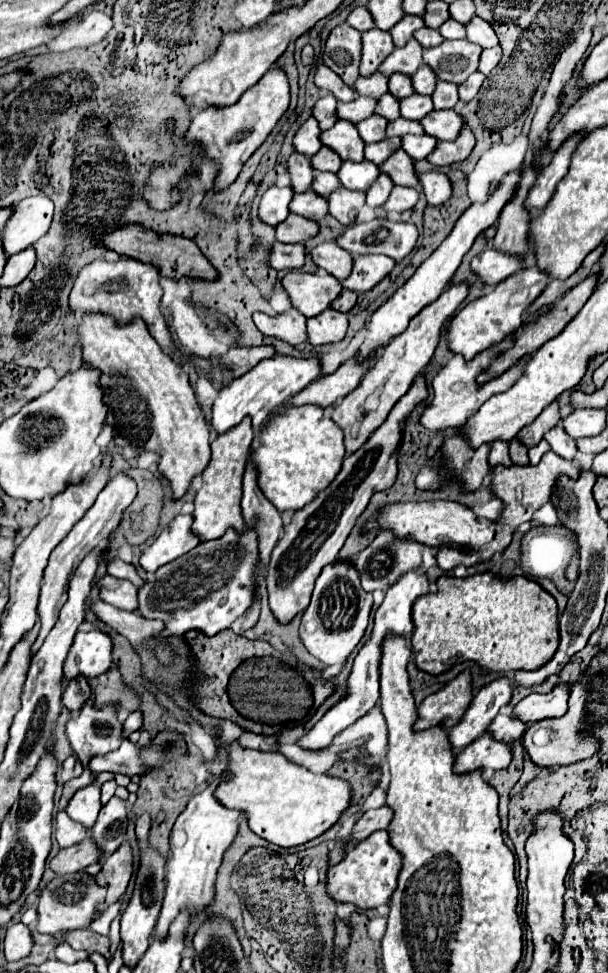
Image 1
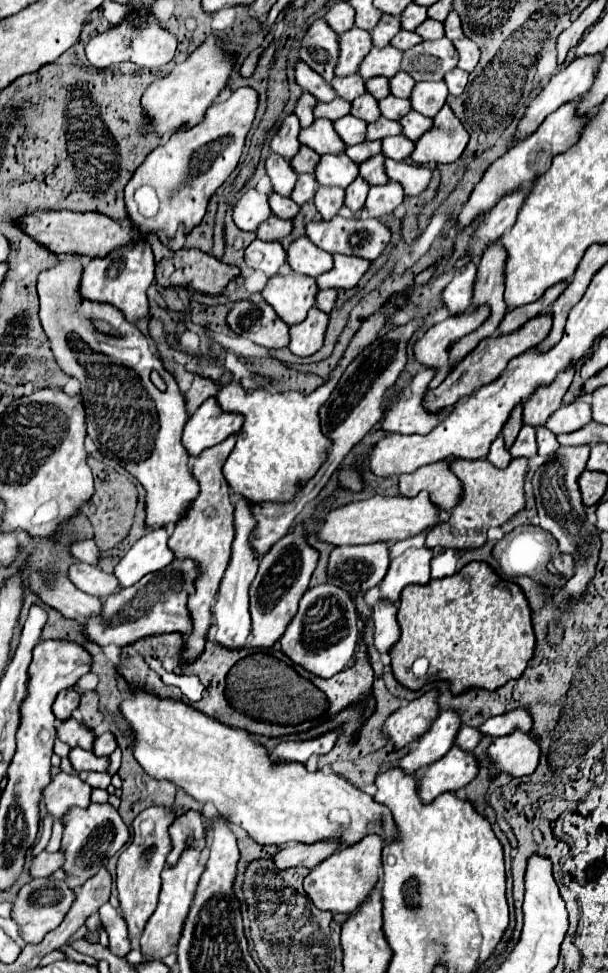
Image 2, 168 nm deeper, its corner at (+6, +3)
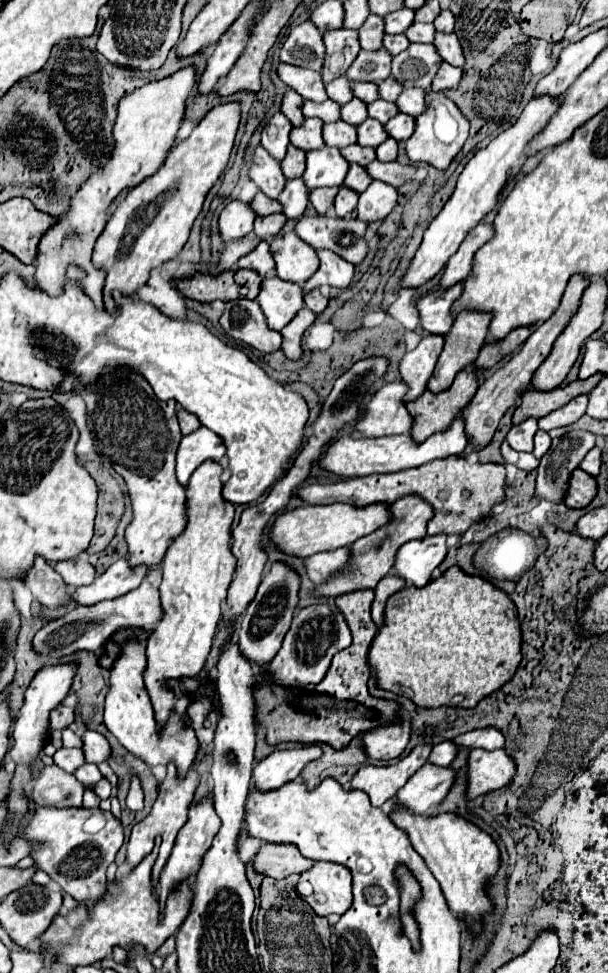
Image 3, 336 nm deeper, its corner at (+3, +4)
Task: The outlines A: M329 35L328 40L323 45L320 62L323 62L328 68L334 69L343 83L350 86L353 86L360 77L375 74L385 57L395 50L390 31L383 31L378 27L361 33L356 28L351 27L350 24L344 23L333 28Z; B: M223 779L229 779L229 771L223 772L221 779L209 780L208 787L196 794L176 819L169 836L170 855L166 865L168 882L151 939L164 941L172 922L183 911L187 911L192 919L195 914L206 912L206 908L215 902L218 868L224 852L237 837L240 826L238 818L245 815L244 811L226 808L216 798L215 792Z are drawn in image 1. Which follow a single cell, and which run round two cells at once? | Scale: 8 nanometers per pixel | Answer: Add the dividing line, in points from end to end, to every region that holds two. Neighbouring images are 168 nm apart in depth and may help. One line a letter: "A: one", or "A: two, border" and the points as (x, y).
A: two, border (362, 33), (361, 57), (358, 64), (358, 71), (361, 76)
B: one

